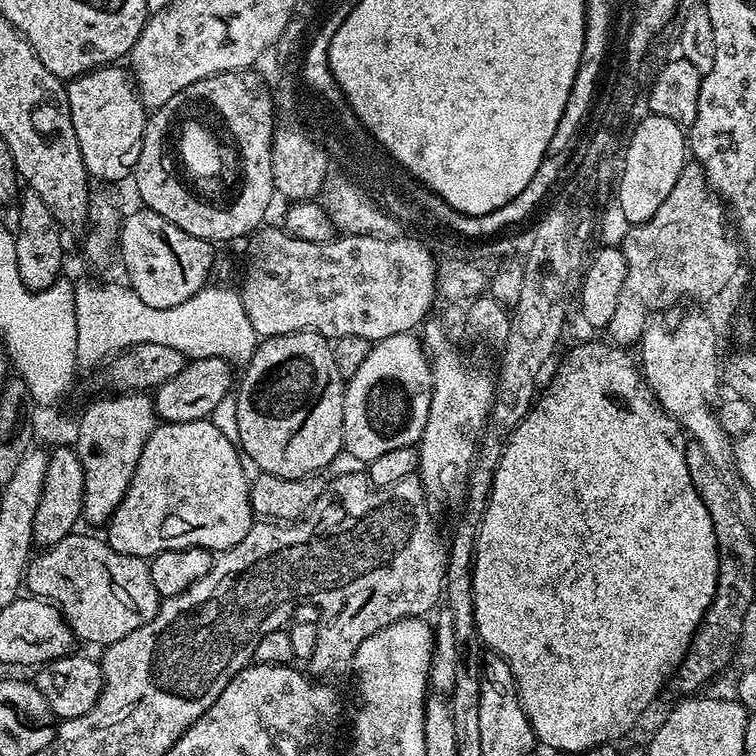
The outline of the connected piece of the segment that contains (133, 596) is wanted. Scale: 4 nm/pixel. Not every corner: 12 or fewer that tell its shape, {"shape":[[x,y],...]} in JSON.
{"shape":[[73,534],[26,588],[107,646],[160,608],[149,561]]}

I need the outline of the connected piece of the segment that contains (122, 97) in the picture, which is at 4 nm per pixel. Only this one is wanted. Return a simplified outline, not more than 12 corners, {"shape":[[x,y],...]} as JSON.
{"shape":[[120,66],[66,87],[89,177],[133,175],[146,109]]}

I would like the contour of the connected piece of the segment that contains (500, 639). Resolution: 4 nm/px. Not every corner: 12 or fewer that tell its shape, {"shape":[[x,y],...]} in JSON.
{"shape":[[588,340],[507,433],[481,645],[582,754],[718,586],[682,429]]}

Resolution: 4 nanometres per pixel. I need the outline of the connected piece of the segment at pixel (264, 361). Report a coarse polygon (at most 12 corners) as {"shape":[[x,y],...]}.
{"shape":[[269,336],[234,395],[239,447],[302,479],[344,447],[330,340]]}

